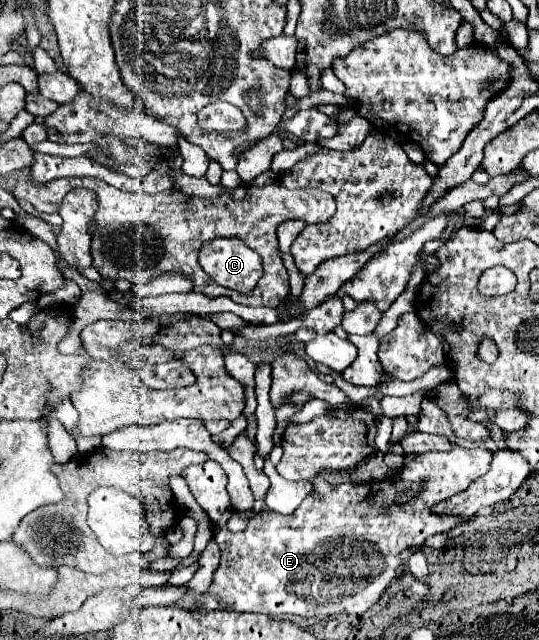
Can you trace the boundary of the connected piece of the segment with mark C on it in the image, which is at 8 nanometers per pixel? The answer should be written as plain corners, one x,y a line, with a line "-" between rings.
212,239
200,249
200,267
228,289
248,293
262,273
258,253
252,253
240,239

